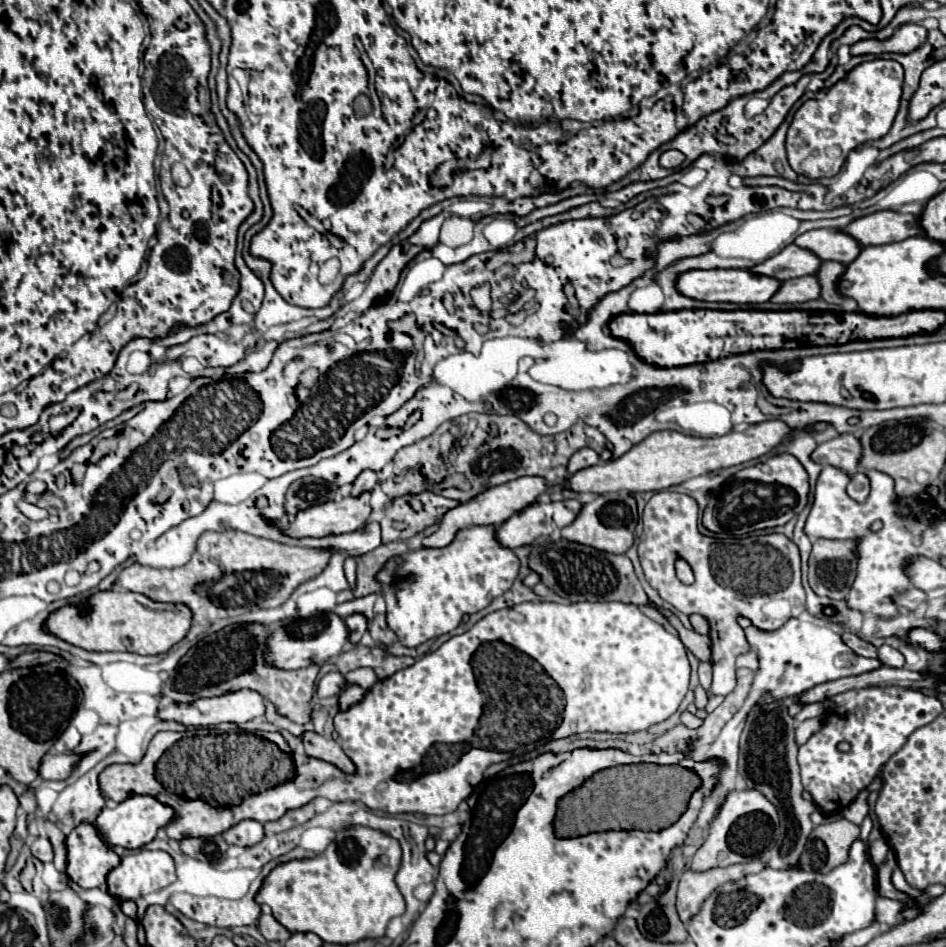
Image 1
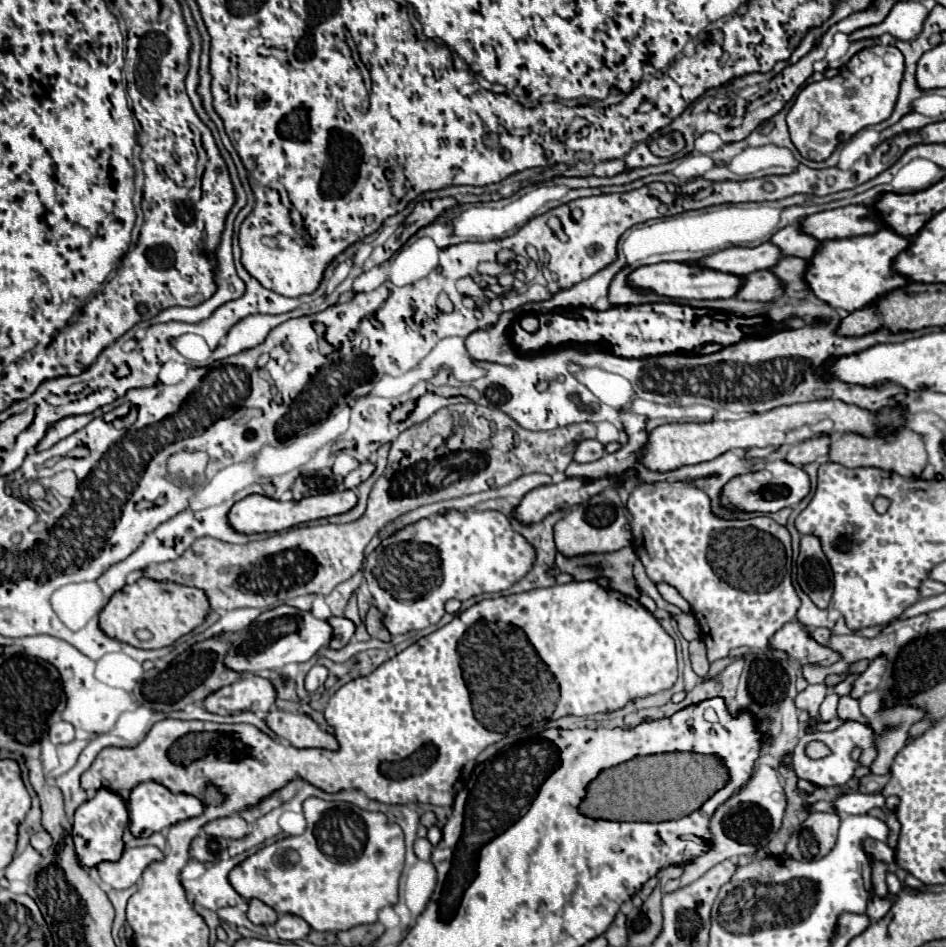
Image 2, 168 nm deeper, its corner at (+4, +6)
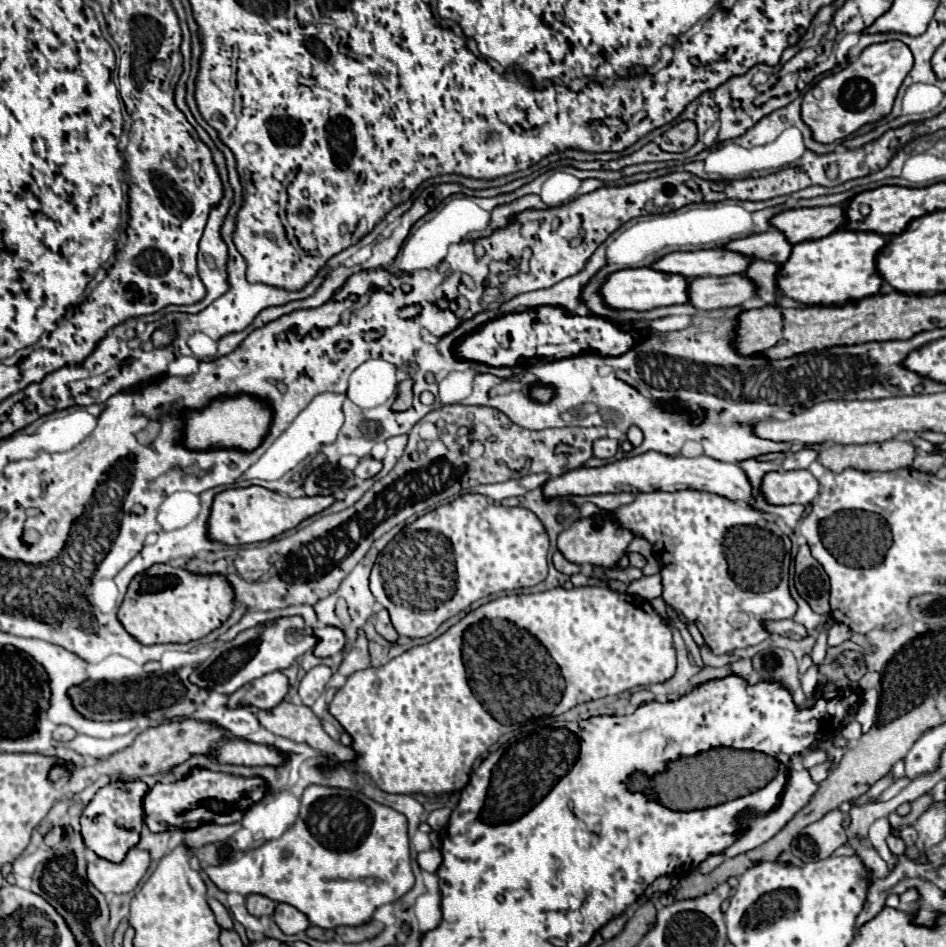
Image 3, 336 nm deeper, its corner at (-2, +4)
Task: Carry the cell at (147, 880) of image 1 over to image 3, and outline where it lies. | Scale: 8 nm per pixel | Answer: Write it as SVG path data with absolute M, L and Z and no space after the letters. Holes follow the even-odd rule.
M133 847L123 859L123 863L95 859L93 863L87 865L87 875L89 881L101 893L131 893L147 873L149 863L151 863L149 851Z

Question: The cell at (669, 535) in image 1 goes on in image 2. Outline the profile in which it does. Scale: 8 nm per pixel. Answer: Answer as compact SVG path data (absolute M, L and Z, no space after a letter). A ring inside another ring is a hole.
M661 481L661 483L641 483L637 485L631 493L629 493L629 499L627 499L627 507L629 507L629 513L631 513L631 531L633 531L633 547L637 551L637 557L641 559L641 563L645 565L645 571L649 575L649 579L653 583L659 583L659 581L665 581L669 585L673 585L681 597L691 605L691 613L695 615L697 623L699 623L699 629L701 629L701 639L703 643L707 645L707 659L709 663L717 661L717 659L725 659L729 655L731 649L735 647L767 647L769 645L769 639L787 623L795 617L801 601L791 585L791 535L789 531L775 523L771 517L767 515L759 515L759 517L751 517L751 519L721 519L713 513L711 509L711 499L707 497L707 493L699 487L695 487L693 483L671 483L671 481Z

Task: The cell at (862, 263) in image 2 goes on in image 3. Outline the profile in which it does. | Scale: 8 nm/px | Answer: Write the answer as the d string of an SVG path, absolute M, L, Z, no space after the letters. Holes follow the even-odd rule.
M835 231L833 235L809 243L793 245L793 253L777 275L781 295L803 305L835 305L841 307L853 299L877 295L883 279L877 271L877 255L885 247L885 239L871 231Z

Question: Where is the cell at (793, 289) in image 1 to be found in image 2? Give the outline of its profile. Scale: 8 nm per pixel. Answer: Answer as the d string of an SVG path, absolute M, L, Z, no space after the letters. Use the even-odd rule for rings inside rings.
M755 271L743 277L743 283L737 291L741 301L773 301L783 295L783 283L771 271Z

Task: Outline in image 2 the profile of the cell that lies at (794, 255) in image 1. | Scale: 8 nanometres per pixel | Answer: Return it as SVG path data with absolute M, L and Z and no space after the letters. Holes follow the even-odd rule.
M761 243L757 247L727 247L713 255L703 257L703 261L693 261L693 265L703 265L731 275L747 275L753 271L769 269L781 259L779 249L771 243Z

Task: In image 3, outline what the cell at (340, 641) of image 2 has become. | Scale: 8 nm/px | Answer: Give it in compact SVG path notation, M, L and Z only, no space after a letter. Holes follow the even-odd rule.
M327 625L323 629L313 629L313 633L319 637L319 643L315 647L317 657L333 657L345 647L345 633L337 627Z

